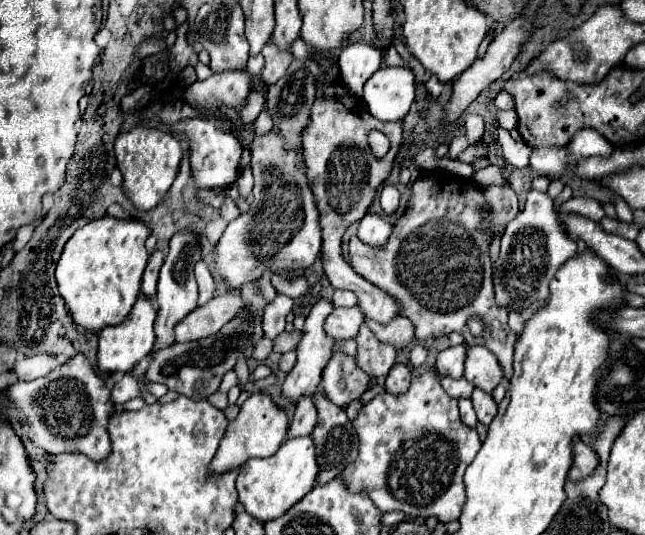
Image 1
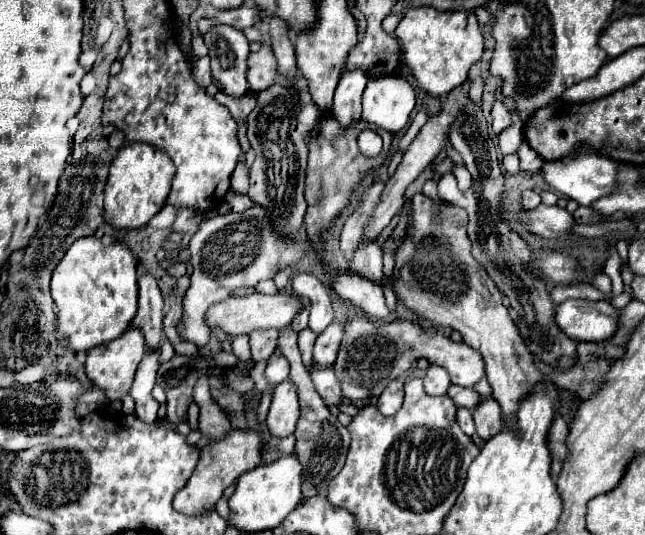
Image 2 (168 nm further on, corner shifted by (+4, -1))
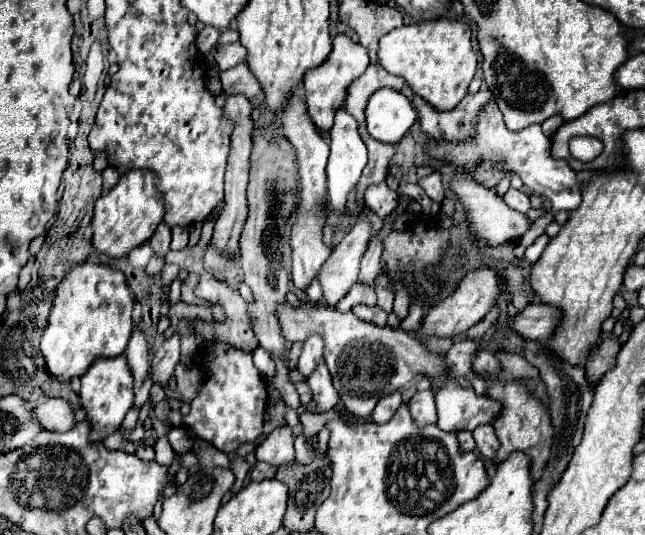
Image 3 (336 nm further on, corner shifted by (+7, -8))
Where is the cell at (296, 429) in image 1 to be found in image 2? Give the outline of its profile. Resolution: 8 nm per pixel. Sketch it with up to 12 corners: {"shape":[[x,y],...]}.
{"shape":[[294,436],[262,446],[262,464],[294,452]]}

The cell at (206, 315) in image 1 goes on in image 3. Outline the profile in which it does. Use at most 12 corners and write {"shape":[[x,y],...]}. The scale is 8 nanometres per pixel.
{"shape":[[277,305],[287,341],[325,339],[345,409],[369,417],[415,375],[449,377],[445,353],[329,305]]}

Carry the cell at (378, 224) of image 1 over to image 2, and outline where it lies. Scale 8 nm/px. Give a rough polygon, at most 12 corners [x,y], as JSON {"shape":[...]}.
{"shape":[[370,242],[354,252],[348,270],[380,282],[382,250]]}

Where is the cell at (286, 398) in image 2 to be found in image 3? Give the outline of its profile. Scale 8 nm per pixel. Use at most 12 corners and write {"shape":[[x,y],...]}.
{"shape":[[275,427],[255,449],[257,461],[295,461],[293,429]]}

